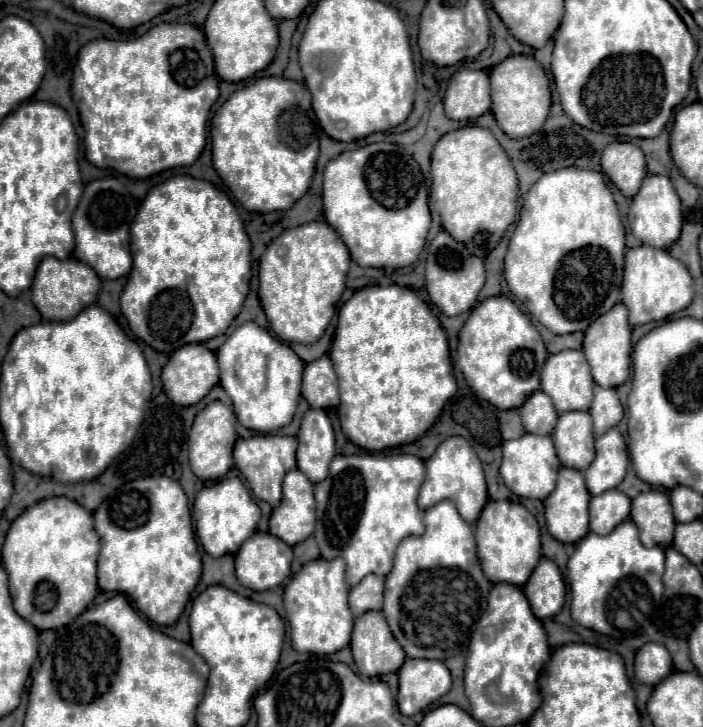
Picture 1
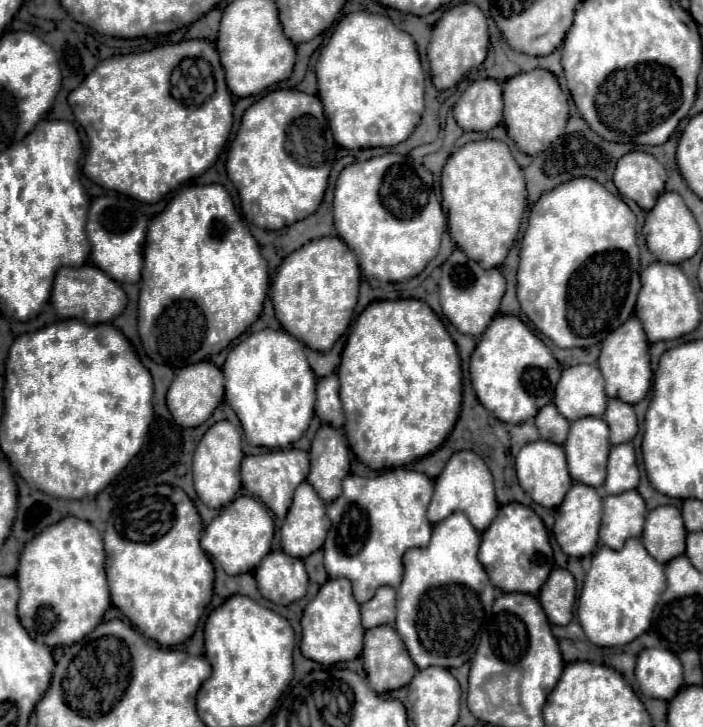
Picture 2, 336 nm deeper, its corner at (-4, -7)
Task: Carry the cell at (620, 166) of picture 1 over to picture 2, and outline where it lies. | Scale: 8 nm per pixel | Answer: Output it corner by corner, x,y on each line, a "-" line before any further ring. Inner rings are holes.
629,152
613,174
613,182
621,196
635,200
643,210
651,210
665,192
667,172
655,156
647,152

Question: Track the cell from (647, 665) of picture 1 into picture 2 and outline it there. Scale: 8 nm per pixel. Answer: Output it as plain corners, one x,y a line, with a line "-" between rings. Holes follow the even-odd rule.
643,650
637,658
635,680
645,696
671,700
683,686
683,666
669,650

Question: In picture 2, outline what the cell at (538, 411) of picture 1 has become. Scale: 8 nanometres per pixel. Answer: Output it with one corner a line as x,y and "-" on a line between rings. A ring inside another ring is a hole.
549,404
549,406
543,406
535,418
535,424
539,428
539,434
541,434
541,440
549,440
549,442
555,442
555,444
563,444
567,434
569,434
569,420
567,418
561,418
559,410

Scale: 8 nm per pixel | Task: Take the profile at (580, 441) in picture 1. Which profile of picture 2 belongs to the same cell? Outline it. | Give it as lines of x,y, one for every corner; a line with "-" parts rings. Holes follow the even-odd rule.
579,418
571,422
563,448
573,482
585,482
585,486
593,488
603,486
611,444
609,426
601,418

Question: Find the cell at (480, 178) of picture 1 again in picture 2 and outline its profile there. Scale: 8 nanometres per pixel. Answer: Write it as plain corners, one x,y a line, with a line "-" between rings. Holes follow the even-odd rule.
479,140
479,142
469,142
459,150
455,150
441,172
441,196
443,196
443,208
447,210
449,218
449,232
455,244
483,268
501,266
501,262
505,260
509,248
517,238
527,206
523,170
515,162
509,146
501,140

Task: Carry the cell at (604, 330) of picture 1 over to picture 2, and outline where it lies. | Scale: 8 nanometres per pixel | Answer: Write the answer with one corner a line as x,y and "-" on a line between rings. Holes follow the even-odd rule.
631,316
623,326
613,330
609,338
601,344
601,356
597,360
599,370
605,378
605,392
611,398
621,398
623,402
637,404
643,400
651,388
651,360
649,360
649,342
645,338
645,332
641,330
641,320
637,316

